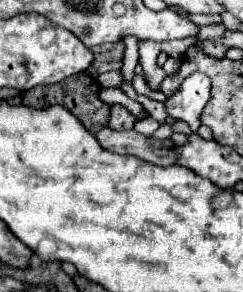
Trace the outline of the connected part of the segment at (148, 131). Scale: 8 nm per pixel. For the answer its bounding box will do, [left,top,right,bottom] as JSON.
[134,116,160,136]

